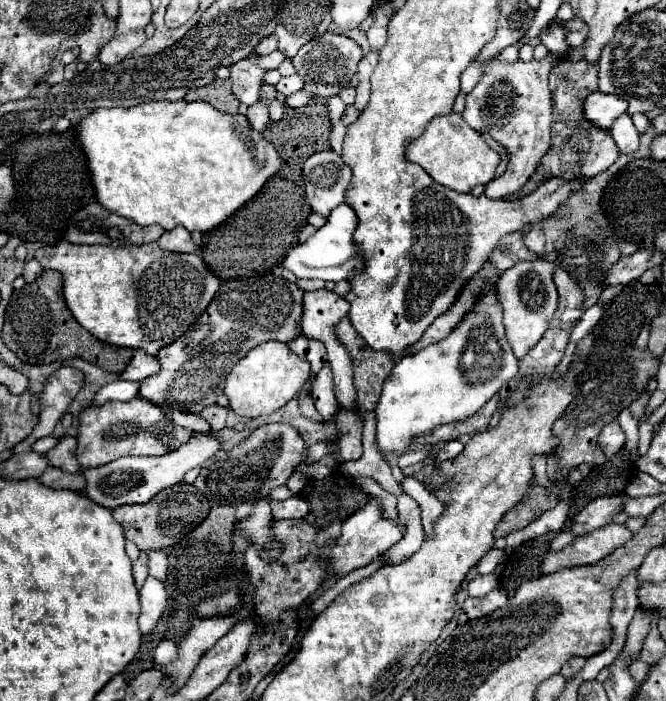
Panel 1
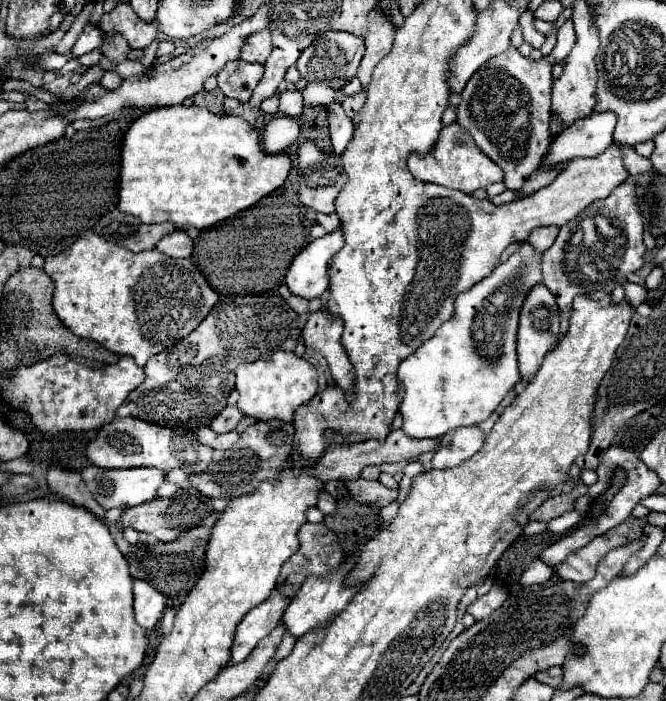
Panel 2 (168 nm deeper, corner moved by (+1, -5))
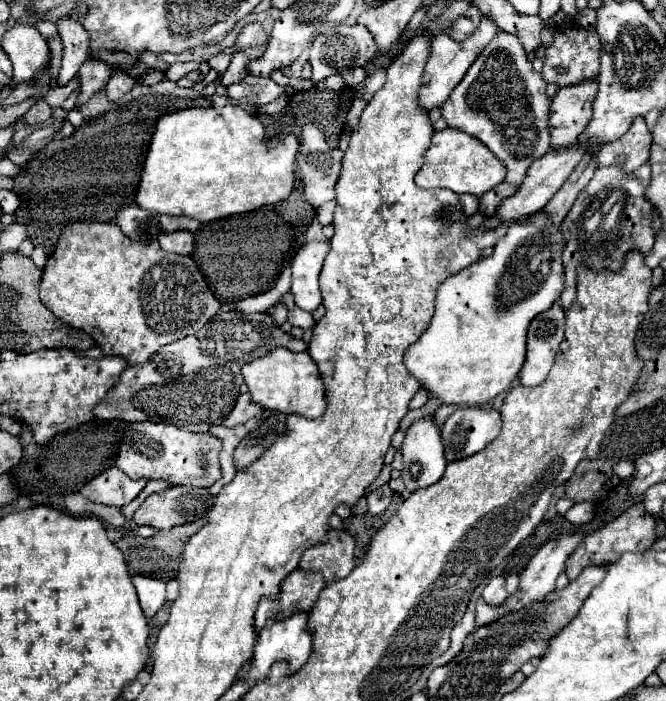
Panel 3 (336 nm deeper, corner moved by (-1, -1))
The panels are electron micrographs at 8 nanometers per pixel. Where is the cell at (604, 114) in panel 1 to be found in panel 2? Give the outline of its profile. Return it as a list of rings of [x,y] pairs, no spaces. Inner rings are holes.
[[[592,111],[590,117],[574,121],[574,125],[566,127],[550,145],[544,161],[552,163],[568,163],[576,157],[598,157],[612,143],[612,133],[616,127],[614,113]]]

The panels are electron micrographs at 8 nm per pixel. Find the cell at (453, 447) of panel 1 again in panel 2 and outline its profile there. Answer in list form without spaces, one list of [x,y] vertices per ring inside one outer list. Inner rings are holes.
[[[464,427],[448,431],[442,437],[442,447],[434,453],[432,465],[436,469],[456,467],[464,459],[472,457],[484,443],[484,433],[480,427]]]

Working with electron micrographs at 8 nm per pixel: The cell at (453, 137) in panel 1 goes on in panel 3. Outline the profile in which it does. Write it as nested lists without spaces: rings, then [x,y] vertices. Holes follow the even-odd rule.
[[[446,127],[434,133],[432,145],[424,153],[424,165],[416,173],[416,185],[422,189],[444,187],[458,195],[468,193],[468,195],[480,197],[492,187],[496,187],[498,183],[502,183],[504,177],[506,177],[504,165],[500,163],[500,159],[496,159],[496,155],[492,155],[492,151],[488,151],[488,147],[484,147],[484,143],[480,143],[476,137],[466,135],[458,129]]]

